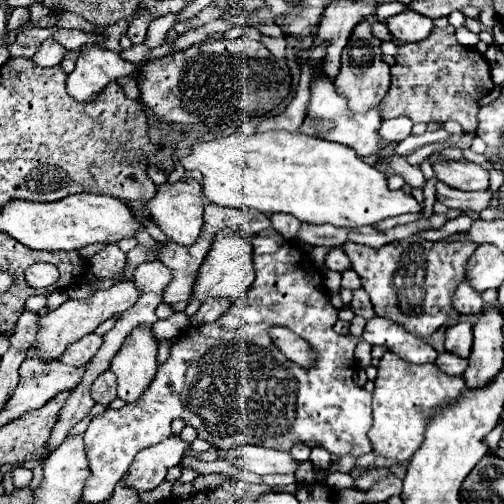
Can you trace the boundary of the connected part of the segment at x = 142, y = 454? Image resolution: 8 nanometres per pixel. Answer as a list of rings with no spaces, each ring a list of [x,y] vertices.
[[[174,434],[156,446],[140,450],[128,470],[128,486],[138,492],[154,490],[156,486],[160,486],[164,482],[168,468],[180,464],[188,446],[188,442]]]

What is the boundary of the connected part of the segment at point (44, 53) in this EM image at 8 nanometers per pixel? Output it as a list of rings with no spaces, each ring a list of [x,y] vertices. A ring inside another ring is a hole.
[[[48,38],[40,48],[38,48],[38,52],[36,52],[36,56],[32,58],[38,66],[56,66],[56,64],[60,64],[62,62],[62,58],[64,58],[64,54],[66,54],[68,50],[60,44],[60,42],[56,42],[54,38]]]

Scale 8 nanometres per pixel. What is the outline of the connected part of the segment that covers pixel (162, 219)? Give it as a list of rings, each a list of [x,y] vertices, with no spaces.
[[[196,180],[176,182],[176,184],[162,184],[158,186],[156,196],[146,204],[152,220],[160,226],[160,230],[168,236],[168,240],[180,244],[180,246],[192,246],[196,238],[200,236],[202,224],[204,224],[204,206],[206,200],[202,196],[202,186]]]

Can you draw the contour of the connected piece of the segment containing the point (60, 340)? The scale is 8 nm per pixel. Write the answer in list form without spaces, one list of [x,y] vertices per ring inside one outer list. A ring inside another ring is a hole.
[[[130,280],[130,282],[118,282],[118,284],[110,286],[110,288],[98,290],[92,296],[82,298],[82,300],[66,300],[60,308],[56,308],[50,314],[40,318],[40,332],[38,332],[38,340],[36,340],[34,348],[44,354],[42,360],[60,358],[70,342],[78,340],[80,336],[84,336],[88,332],[94,332],[98,328],[98,324],[104,322],[106,318],[112,318],[112,316],[122,314],[124,310],[132,308],[138,298],[140,298],[140,290]]]

